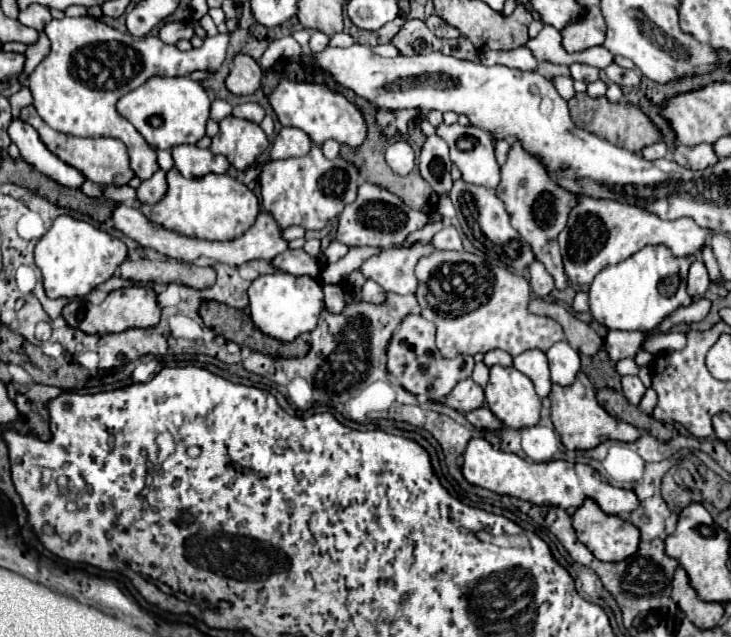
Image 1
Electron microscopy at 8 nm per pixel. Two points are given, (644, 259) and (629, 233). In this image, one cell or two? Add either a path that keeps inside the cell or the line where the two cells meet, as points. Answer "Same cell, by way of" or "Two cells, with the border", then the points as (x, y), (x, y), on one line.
Two cells, with the border (615, 264), (626, 260), (629, 256), (632, 256), (635, 252), (642, 250), (648, 245), (664, 244), (670, 249)

